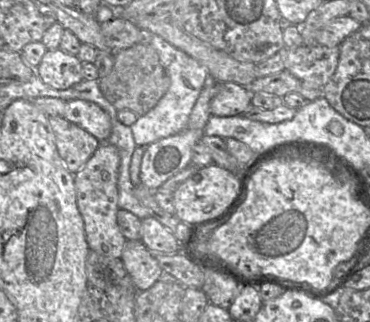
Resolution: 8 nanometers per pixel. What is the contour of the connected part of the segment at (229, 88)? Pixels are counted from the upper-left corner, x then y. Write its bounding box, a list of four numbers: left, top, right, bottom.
[210,82,251,117]

